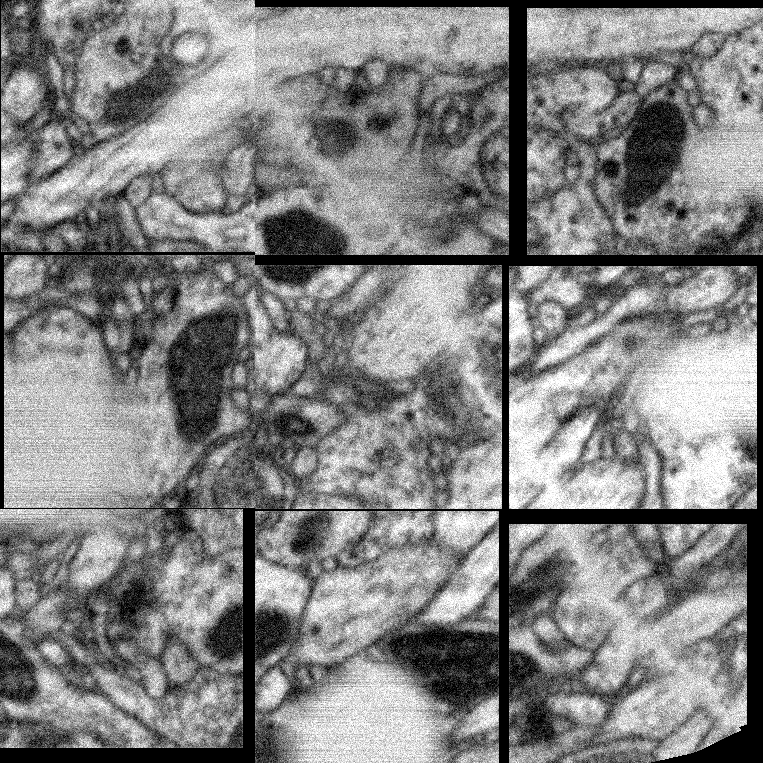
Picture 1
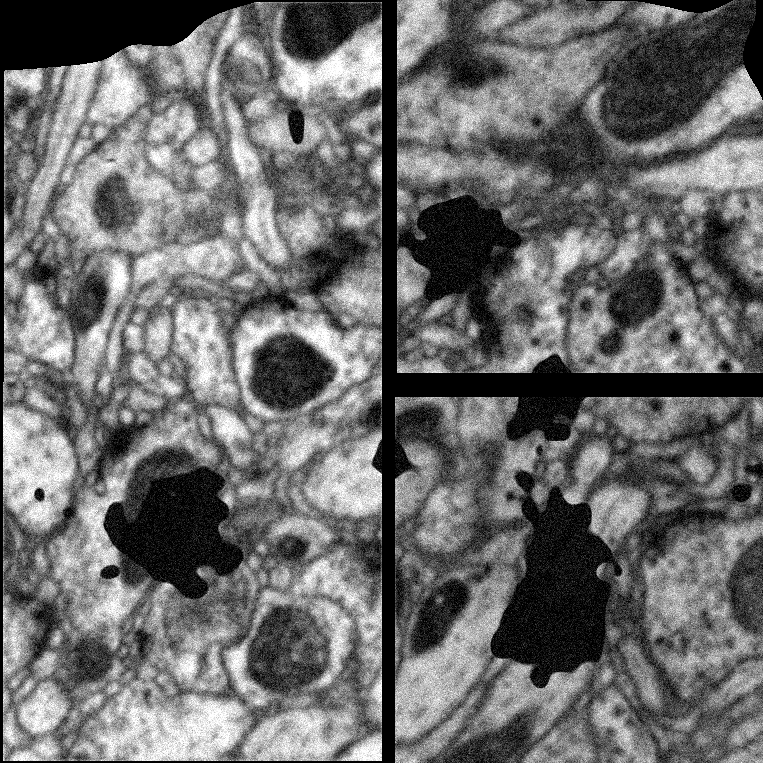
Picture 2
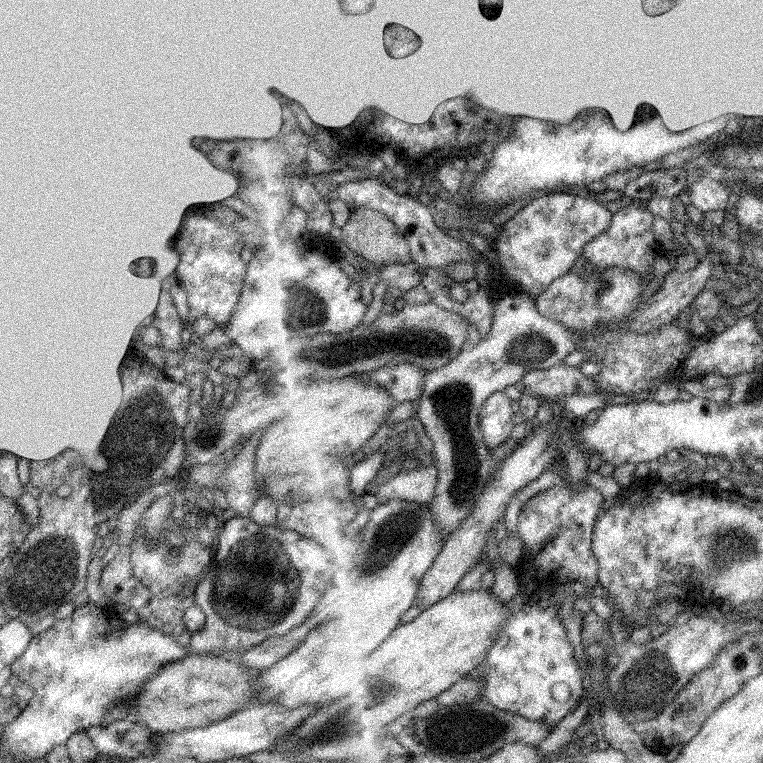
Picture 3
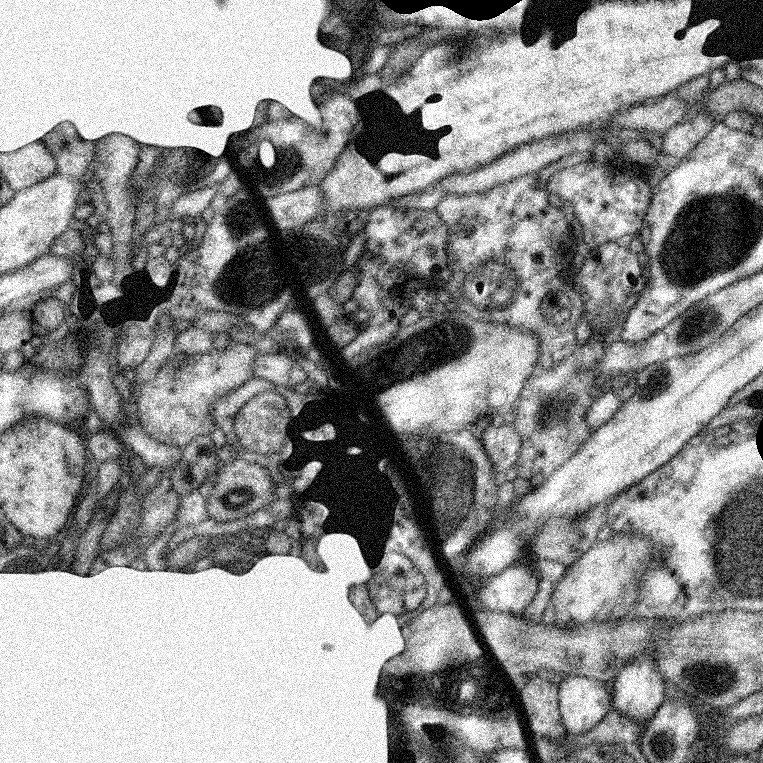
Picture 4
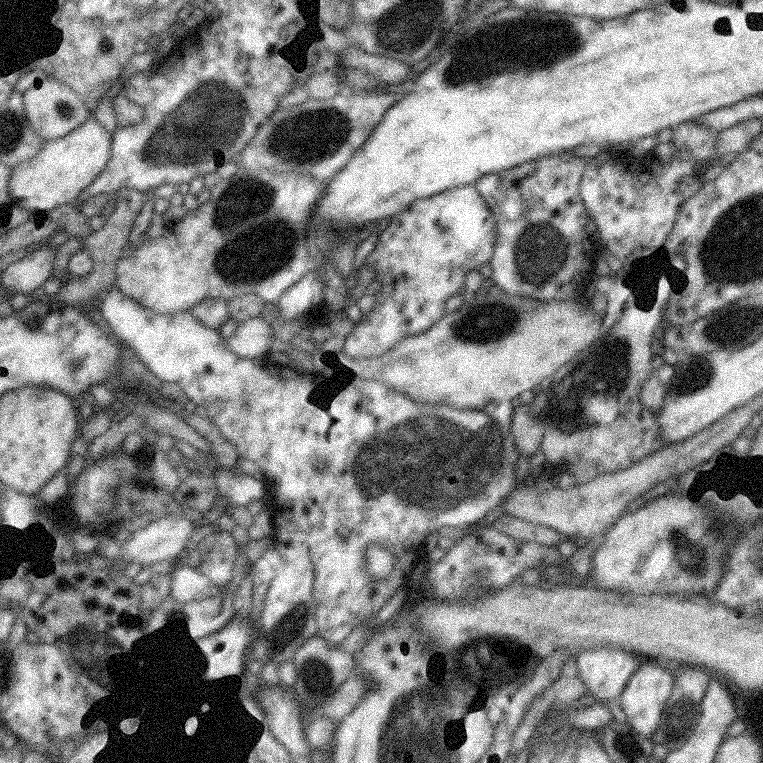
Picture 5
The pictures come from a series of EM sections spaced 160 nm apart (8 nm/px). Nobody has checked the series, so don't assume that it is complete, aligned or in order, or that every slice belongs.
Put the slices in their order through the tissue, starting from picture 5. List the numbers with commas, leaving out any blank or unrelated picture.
5, 4, 1, 2, 3

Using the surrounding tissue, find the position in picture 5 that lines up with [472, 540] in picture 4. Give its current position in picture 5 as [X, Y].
[499, 507]

